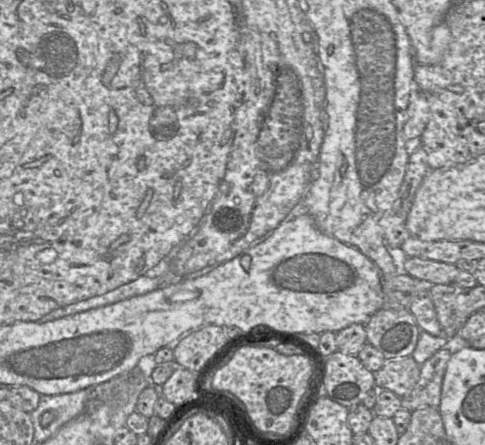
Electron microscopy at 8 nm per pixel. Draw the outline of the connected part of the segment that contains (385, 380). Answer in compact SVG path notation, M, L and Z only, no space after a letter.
M412 357L390 359L374 372L378 390L388 390L399 397L408 395L420 377L420 367Z

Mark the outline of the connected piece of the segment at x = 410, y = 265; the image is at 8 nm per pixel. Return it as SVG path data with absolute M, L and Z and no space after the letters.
M409 257L404 261L405 273L415 279L432 284L453 284L461 271L455 264Z

